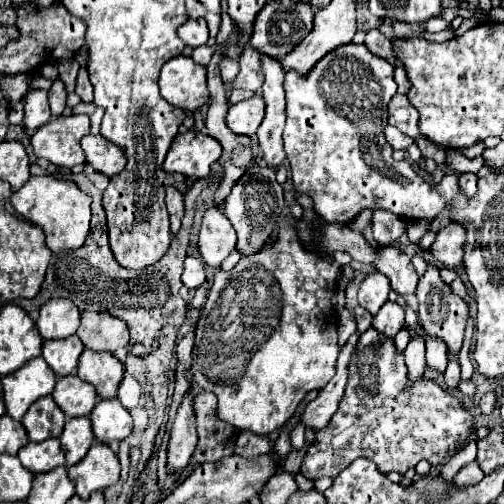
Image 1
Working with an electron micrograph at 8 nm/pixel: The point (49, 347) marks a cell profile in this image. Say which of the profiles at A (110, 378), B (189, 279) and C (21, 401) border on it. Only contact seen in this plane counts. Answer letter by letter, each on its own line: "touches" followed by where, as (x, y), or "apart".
A: touches (78, 359)
B: apart
C: touches (48, 366)

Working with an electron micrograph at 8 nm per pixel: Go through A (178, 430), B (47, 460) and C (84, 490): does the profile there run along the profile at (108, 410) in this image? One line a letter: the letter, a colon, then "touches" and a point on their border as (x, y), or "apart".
A: apart
B: apart
C: touches (102, 442)

